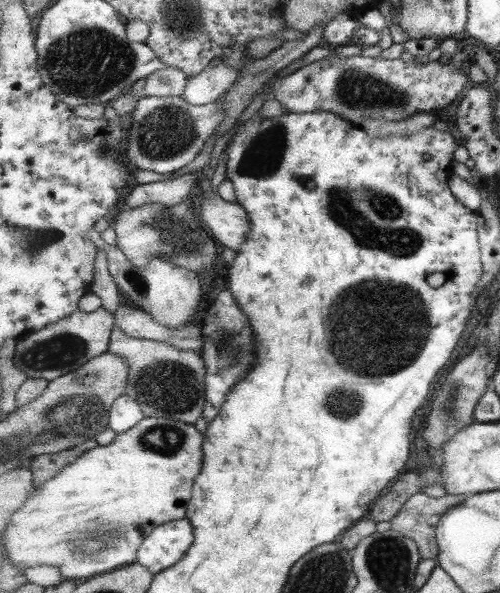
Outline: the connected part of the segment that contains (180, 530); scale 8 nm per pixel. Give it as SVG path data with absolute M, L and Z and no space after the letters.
M189 518L163 524L153 533L143 544L138 562L148 566L156 575L179 564L196 542L195 525Z

